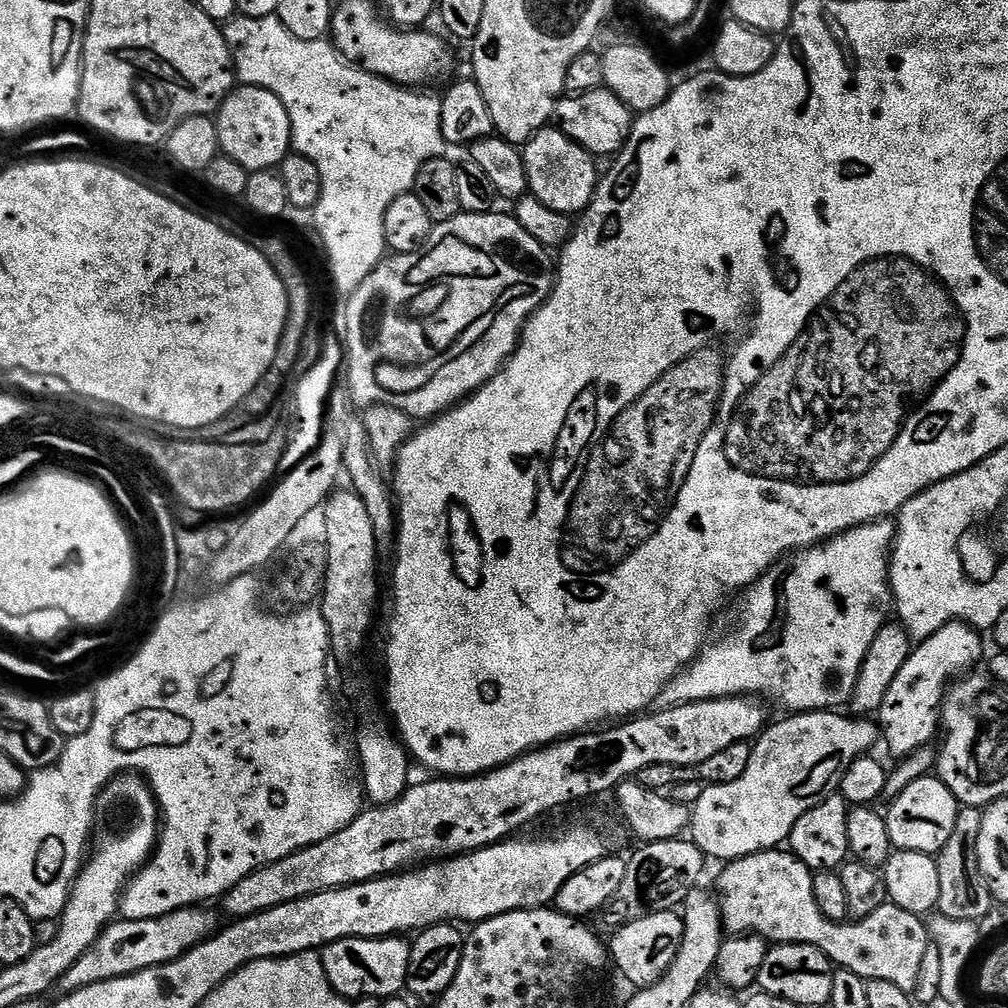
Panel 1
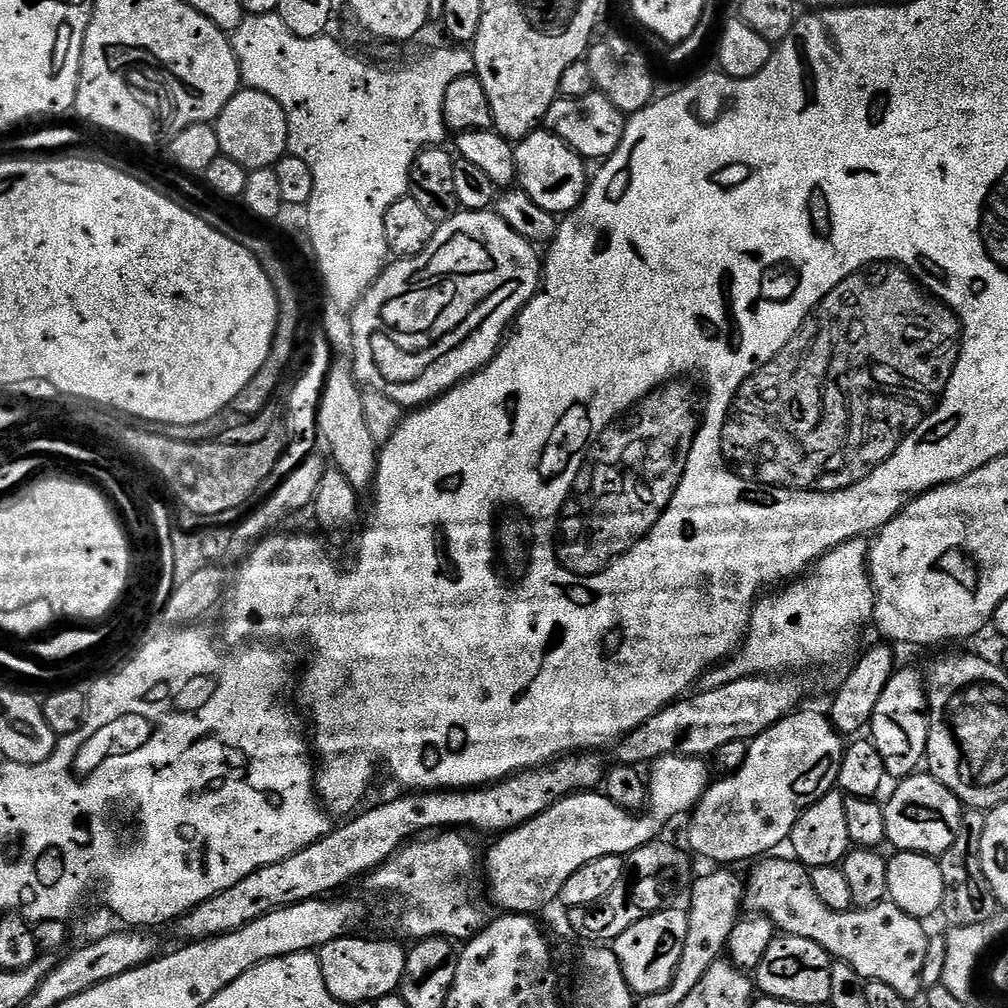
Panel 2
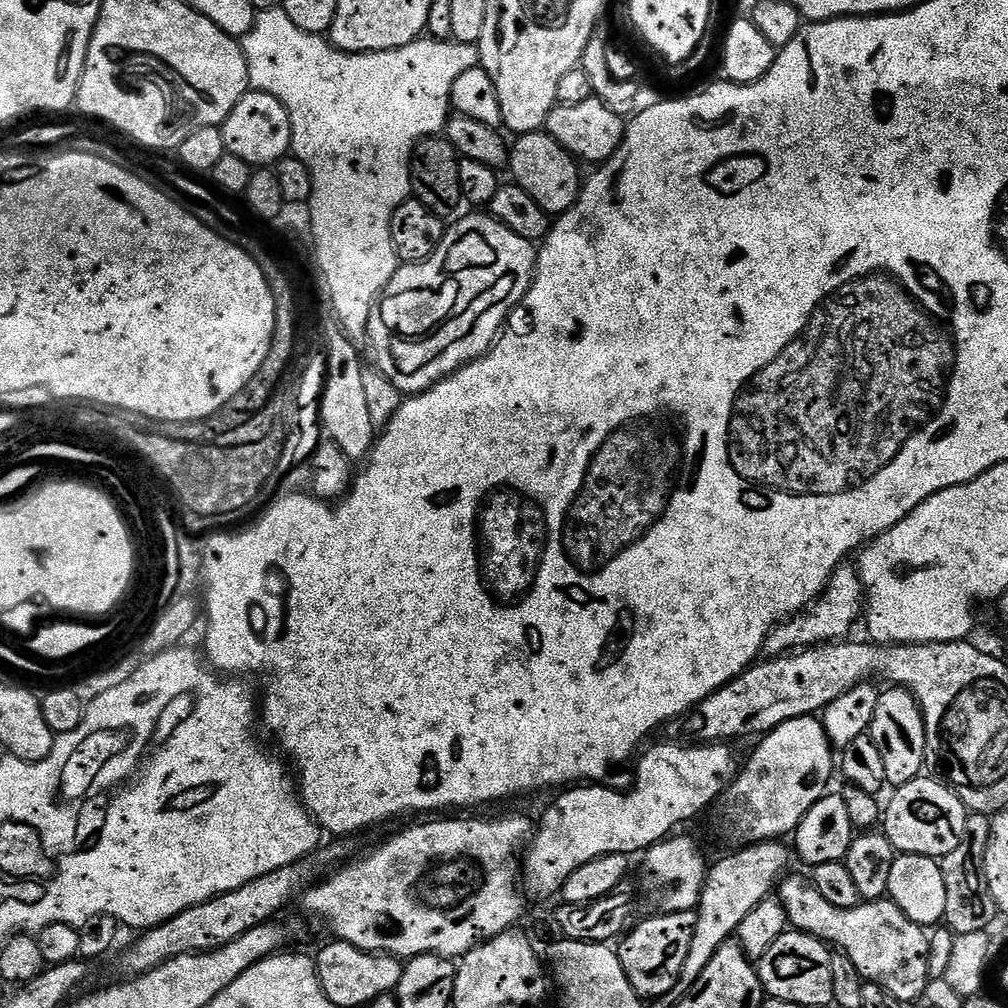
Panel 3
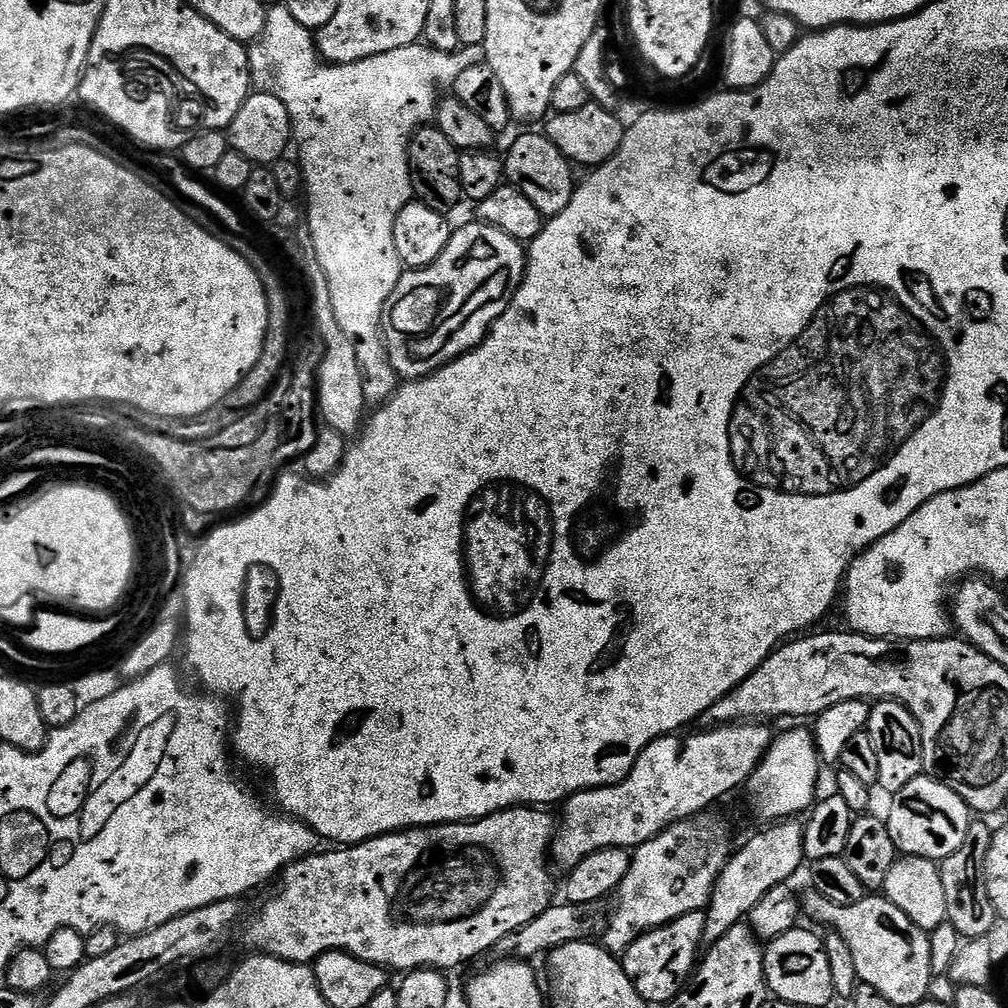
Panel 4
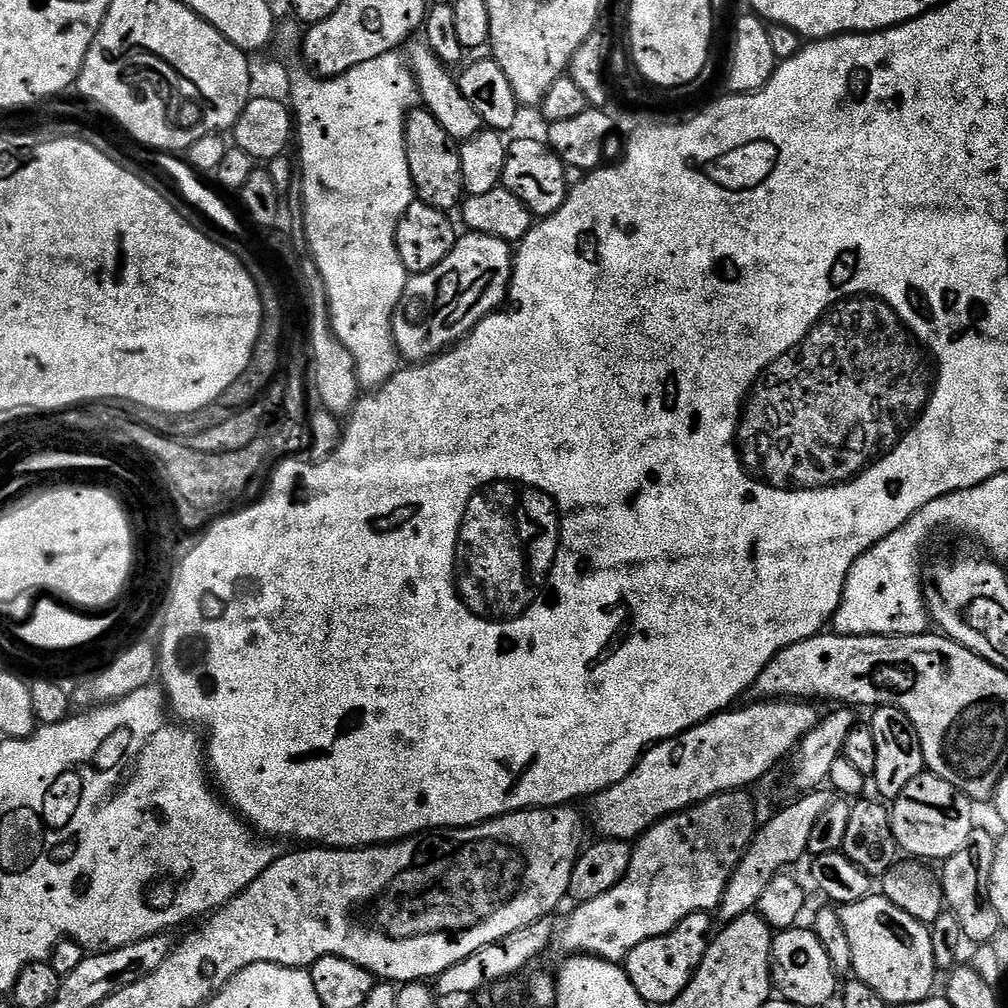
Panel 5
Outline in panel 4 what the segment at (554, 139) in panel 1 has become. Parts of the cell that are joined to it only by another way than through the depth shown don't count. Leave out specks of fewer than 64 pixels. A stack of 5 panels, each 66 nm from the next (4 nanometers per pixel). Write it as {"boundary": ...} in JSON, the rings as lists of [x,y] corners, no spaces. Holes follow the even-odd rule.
{"boundary":[[[539,131],[528,132],[525,136],[520,136],[508,148],[508,153],[503,153],[504,174],[507,183],[513,184],[545,218],[556,216],[566,206],[570,206],[572,192],[577,186],[577,181],[570,178],[572,164],[564,157],[562,150],[550,142],[550,138]]]}

